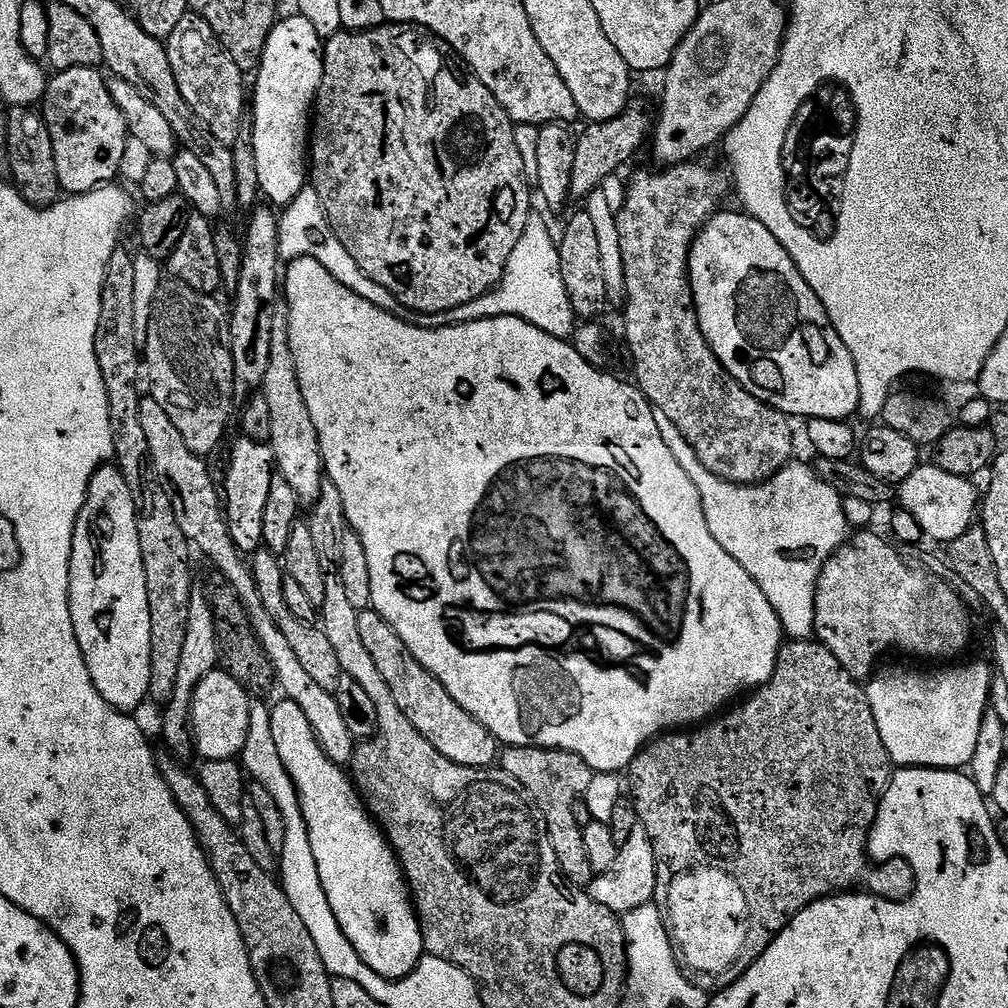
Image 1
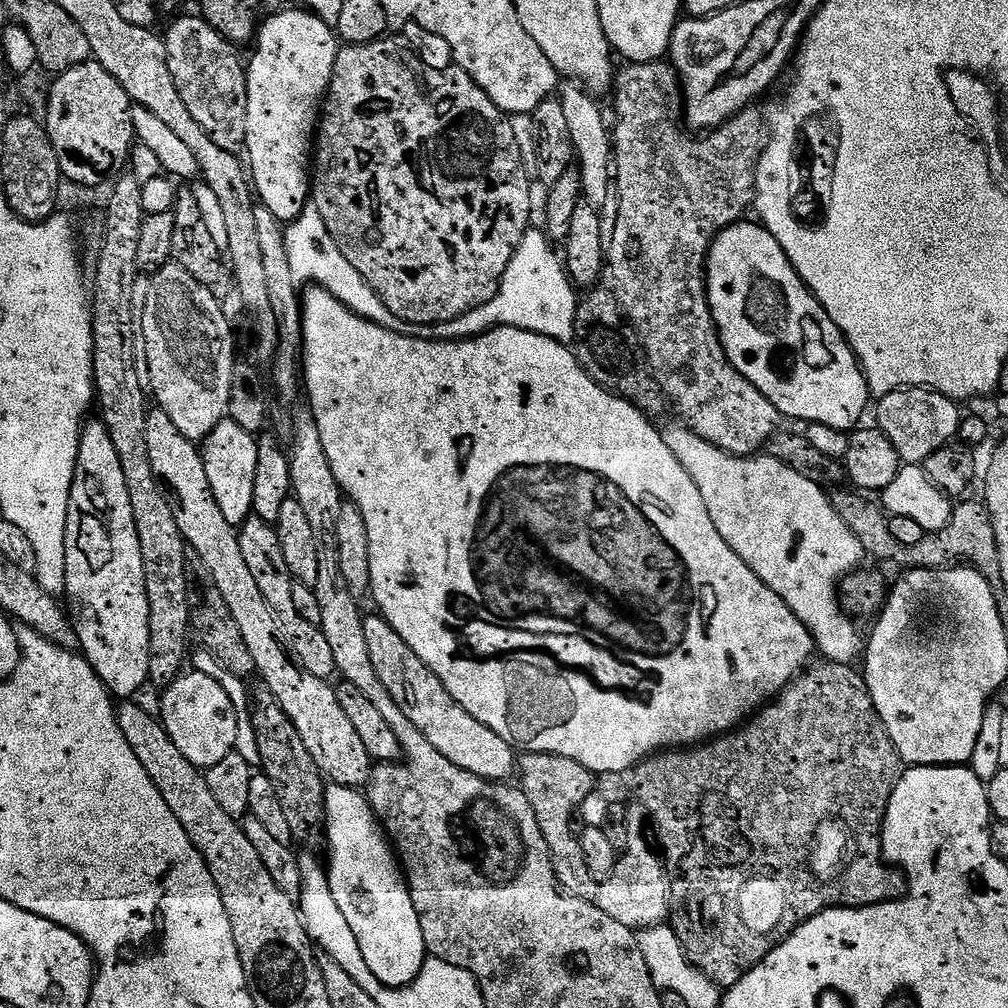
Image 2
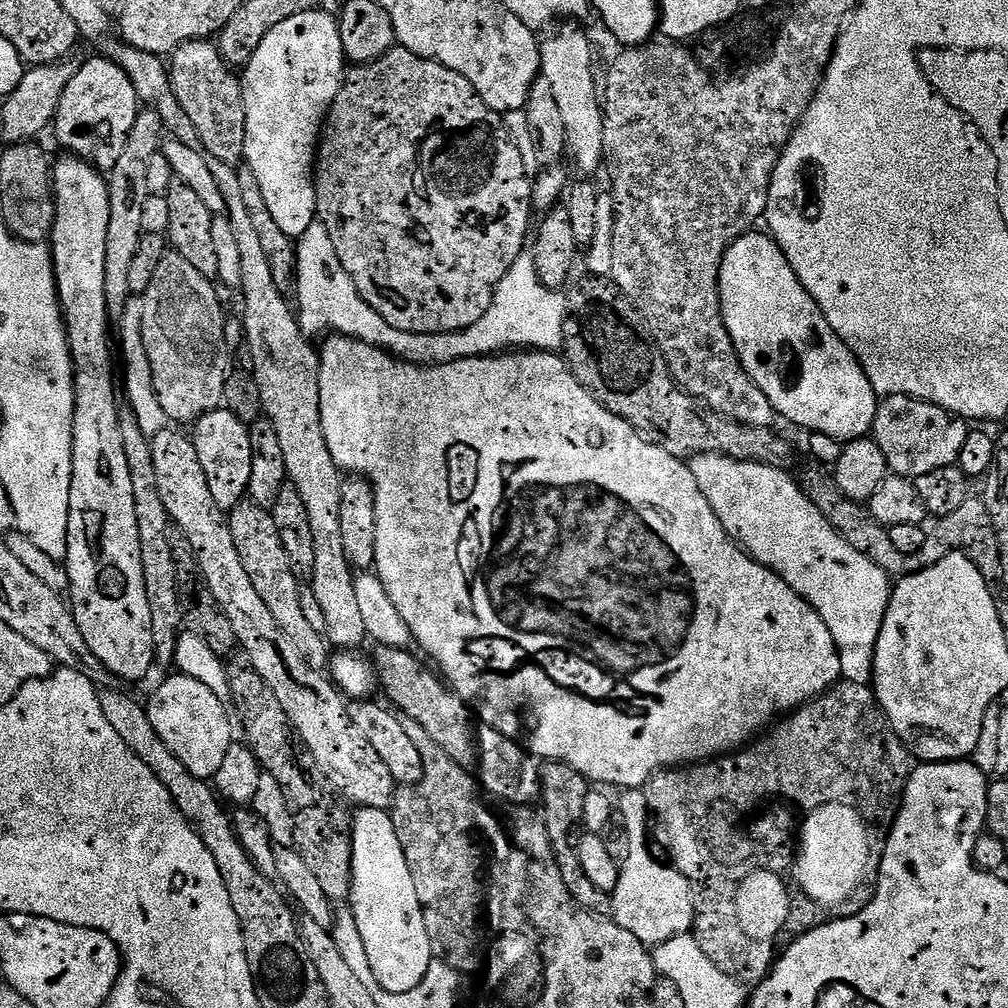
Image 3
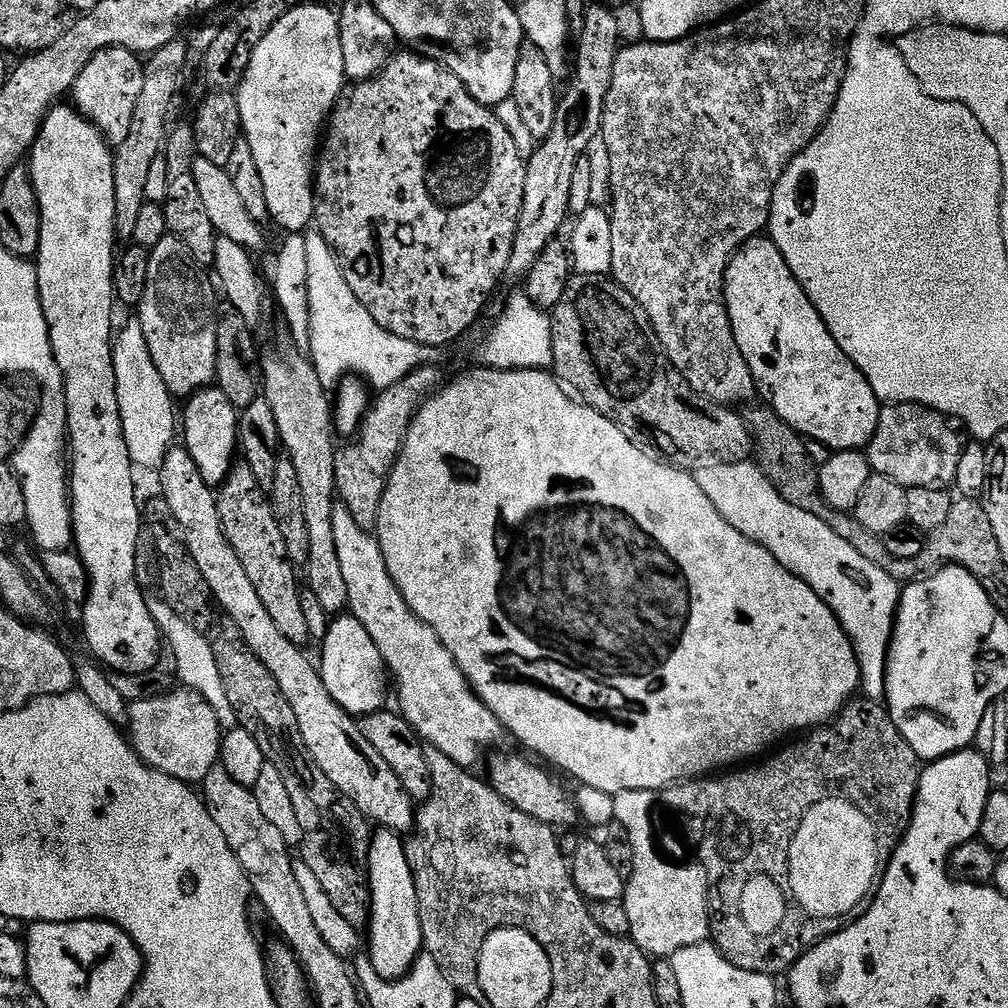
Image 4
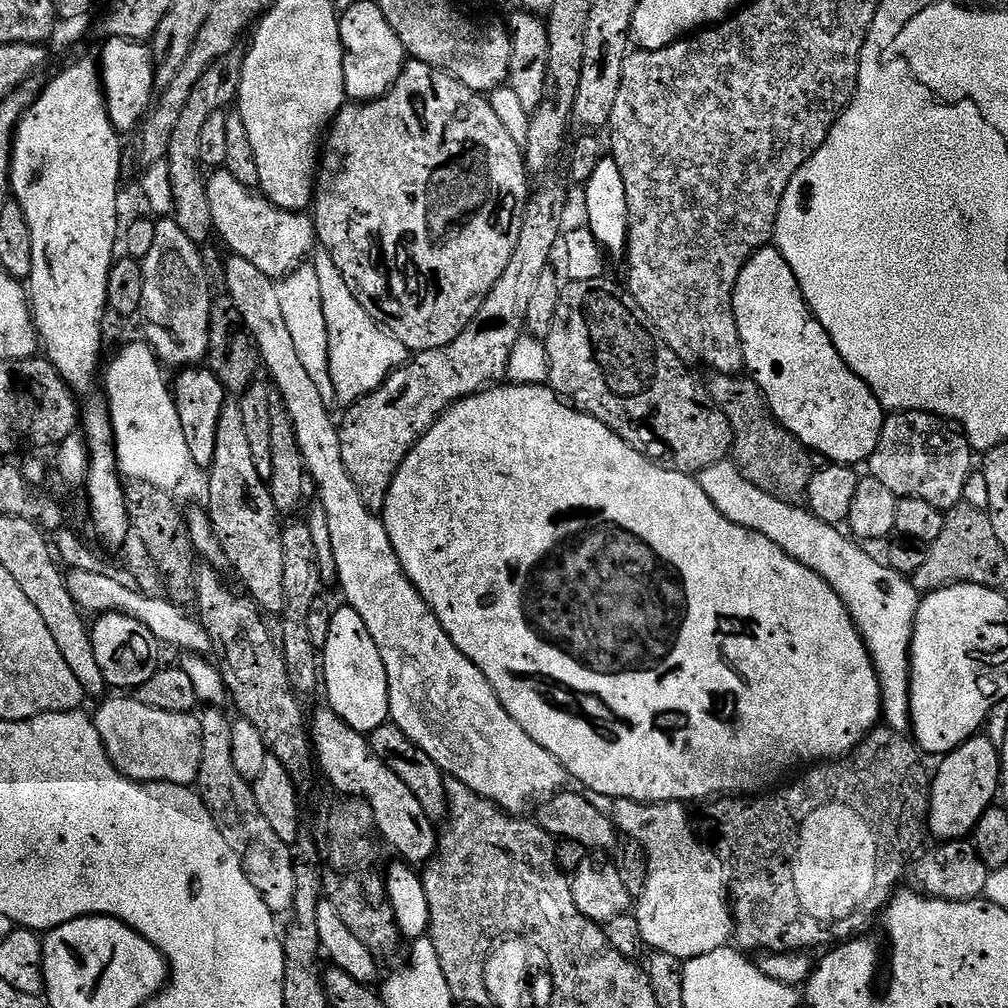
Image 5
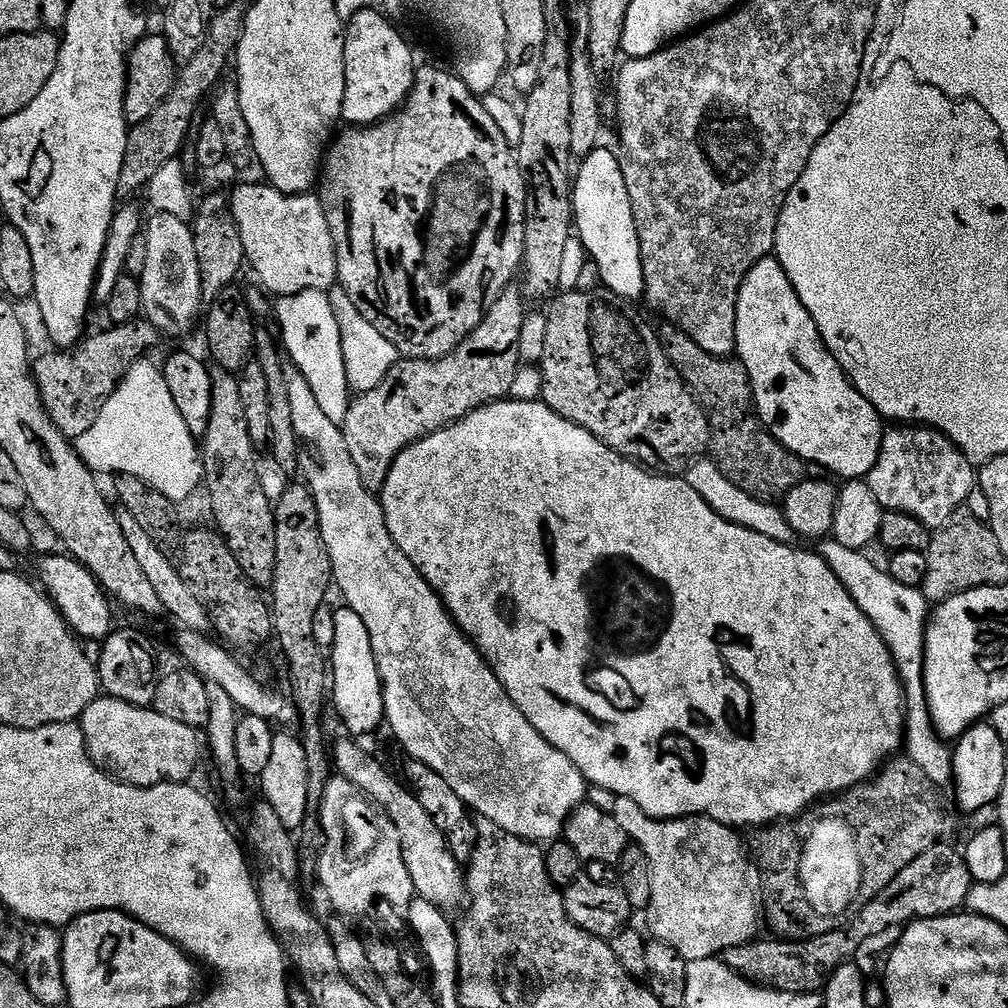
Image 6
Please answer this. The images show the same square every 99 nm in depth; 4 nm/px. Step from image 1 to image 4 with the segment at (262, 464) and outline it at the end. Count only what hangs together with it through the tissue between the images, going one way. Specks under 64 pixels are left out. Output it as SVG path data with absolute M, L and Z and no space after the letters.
M215 386L187 397L185 404L188 405L182 408L182 446L190 454L190 458L194 458L194 466L198 466L202 482L209 484L213 490L219 489L226 482L228 472L238 456L238 409Z

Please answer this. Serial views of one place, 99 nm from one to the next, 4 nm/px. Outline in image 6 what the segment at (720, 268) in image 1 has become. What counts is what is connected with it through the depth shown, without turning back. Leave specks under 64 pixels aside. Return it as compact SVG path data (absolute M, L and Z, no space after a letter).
M775 255L762 258L762 262L753 266L738 290L735 355L744 363L752 380L752 402L760 420L786 450L808 464L817 464L833 477L844 476L845 481L867 477L868 472L874 470L874 462L878 462L882 450L885 421L878 410L856 392L834 354L830 354L814 318L810 318L810 310L802 306L798 290L794 290Z

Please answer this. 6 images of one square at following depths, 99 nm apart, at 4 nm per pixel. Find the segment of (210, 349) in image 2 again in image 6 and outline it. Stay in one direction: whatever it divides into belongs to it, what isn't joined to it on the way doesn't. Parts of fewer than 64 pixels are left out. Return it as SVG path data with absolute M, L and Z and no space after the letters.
M161 212L149 217L142 232L146 238L146 270L142 270L138 278L144 307L142 316L165 337L184 336L195 326L199 316L201 319L204 300L198 250L194 250L192 224Z

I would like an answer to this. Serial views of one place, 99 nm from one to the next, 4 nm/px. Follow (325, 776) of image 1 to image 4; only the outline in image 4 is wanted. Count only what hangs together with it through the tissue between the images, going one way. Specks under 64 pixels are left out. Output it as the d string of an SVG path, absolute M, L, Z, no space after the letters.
M380 830L373 835L372 844L368 847L366 883L372 891L370 923L366 929L366 955L372 962L372 972L383 980L401 980L421 959L424 939L418 910L418 894L414 886L414 874L410 870L408 850L405 841L397 833Z

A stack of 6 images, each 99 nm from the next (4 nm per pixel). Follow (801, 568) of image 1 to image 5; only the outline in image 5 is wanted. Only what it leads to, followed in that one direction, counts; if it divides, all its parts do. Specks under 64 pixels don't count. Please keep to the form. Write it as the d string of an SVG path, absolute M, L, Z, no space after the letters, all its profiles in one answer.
M735 463L710 466L699 473L698 479L710 502L714 502L714 506L718 506L720 513L730 518L730 522L770 538L770 542L774 542L774 546L782 546L790 558L802 562L802 566L814 570L830 582L852 615L852 621L856 623L874 662L880 683L883 723L895 732L911 733L912 627L921 601L911 579L901 576L887 563L880 561L879 564L870 553L860 549L863 547L855 539L847 535L844 537L837 525L822 522L807 507L788 505L758 489L736 469Z

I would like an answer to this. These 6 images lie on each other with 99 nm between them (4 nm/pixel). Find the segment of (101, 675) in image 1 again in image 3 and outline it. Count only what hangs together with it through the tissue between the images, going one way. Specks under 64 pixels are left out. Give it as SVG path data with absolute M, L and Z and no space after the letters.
M71 154L65 155L65 160L56 160L52 170L52 182L54 191L56 193L56 217L52 223L52 234L50 237L50 247L52 249L52 264L54 265L54 274L56 275L56 289L60 295L60 308L64 311L64 325L68 331L68 345L72 354L72 369L74 370L74 398L76 405L74 406L74 426L72 427L72 481L70 482L70 522L68 523L68 558L66 567L68 570L68 591L67 595L70 597L70 607L72 616L78 622L78 630L82 630L82 638L86 638L86 646L90 646L90 650L94 650L94 655L98 657L98 662L102 662L102 666L106 666L106 670L110 670L121 681L124 680L140 680L147 674L151 668L156 664L156 655L154 654L154 634L150 630L150 601L146 599L146 582L142 574L142 550L138 542L138 518L134 514L134 486L130 482L130 466L126 466L126 450L122 447L122 430L120 429L120 413L122 411L121 405L116 405L116 386L118 390L118 380L112 377L112 354L110 352L110 344L108 342L108 320L110 321L110 313L108 310L108 303L106 302L106 229L110 226L110 194L108 193L107 179L97 169L93 168L87 160L81 160L79 156Z

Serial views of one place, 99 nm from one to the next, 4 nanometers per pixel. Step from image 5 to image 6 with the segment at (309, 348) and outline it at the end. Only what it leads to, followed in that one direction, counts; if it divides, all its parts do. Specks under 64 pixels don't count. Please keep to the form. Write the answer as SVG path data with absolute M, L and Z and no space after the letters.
M303 292L290 297L292 304L292 360L291 367L299 370L310 382L318 406L330 417L330 422L343 425L350 403L350 389L346 382L346 362L342 358L342 334L338 334L338 318L334 318L328 292Z

